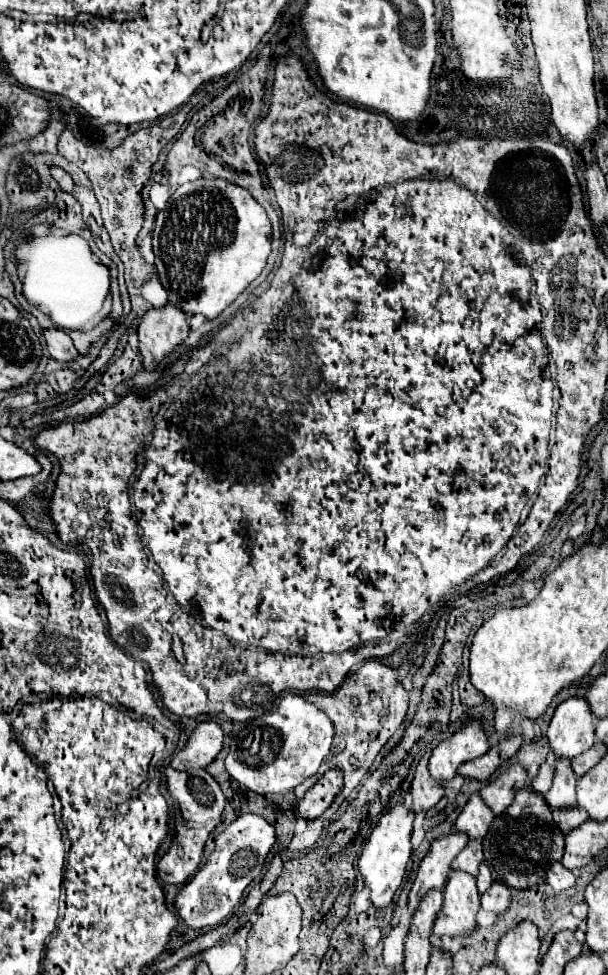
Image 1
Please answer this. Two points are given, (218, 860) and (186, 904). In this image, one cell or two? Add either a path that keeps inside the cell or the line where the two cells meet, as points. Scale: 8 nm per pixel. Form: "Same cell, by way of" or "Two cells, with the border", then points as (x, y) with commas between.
Same cell, by way of (202, 879)

